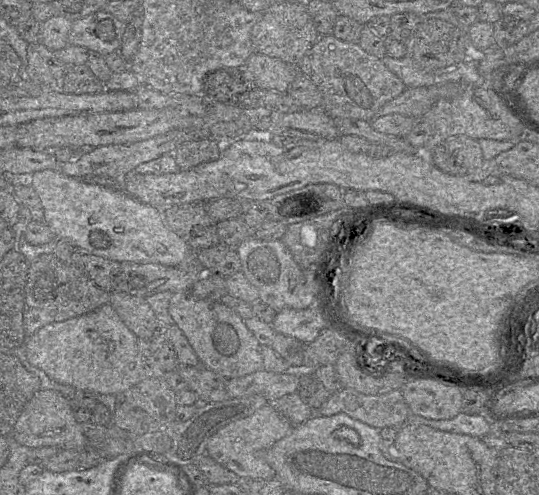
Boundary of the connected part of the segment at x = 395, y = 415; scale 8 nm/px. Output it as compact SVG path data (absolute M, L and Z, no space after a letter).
M348 387L332 393L315 411L322 416L343 412L377 429L399 428L406 424L410 414L400 389L385 394L366 395Z

